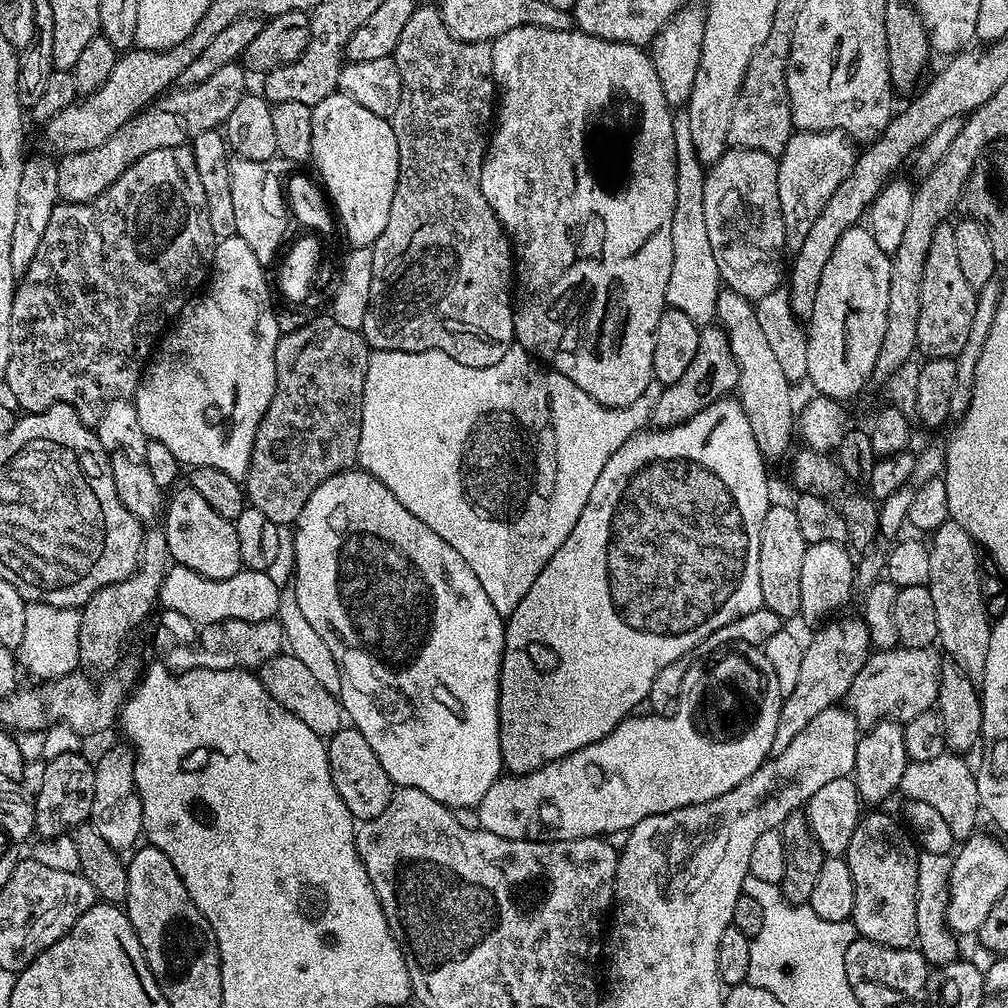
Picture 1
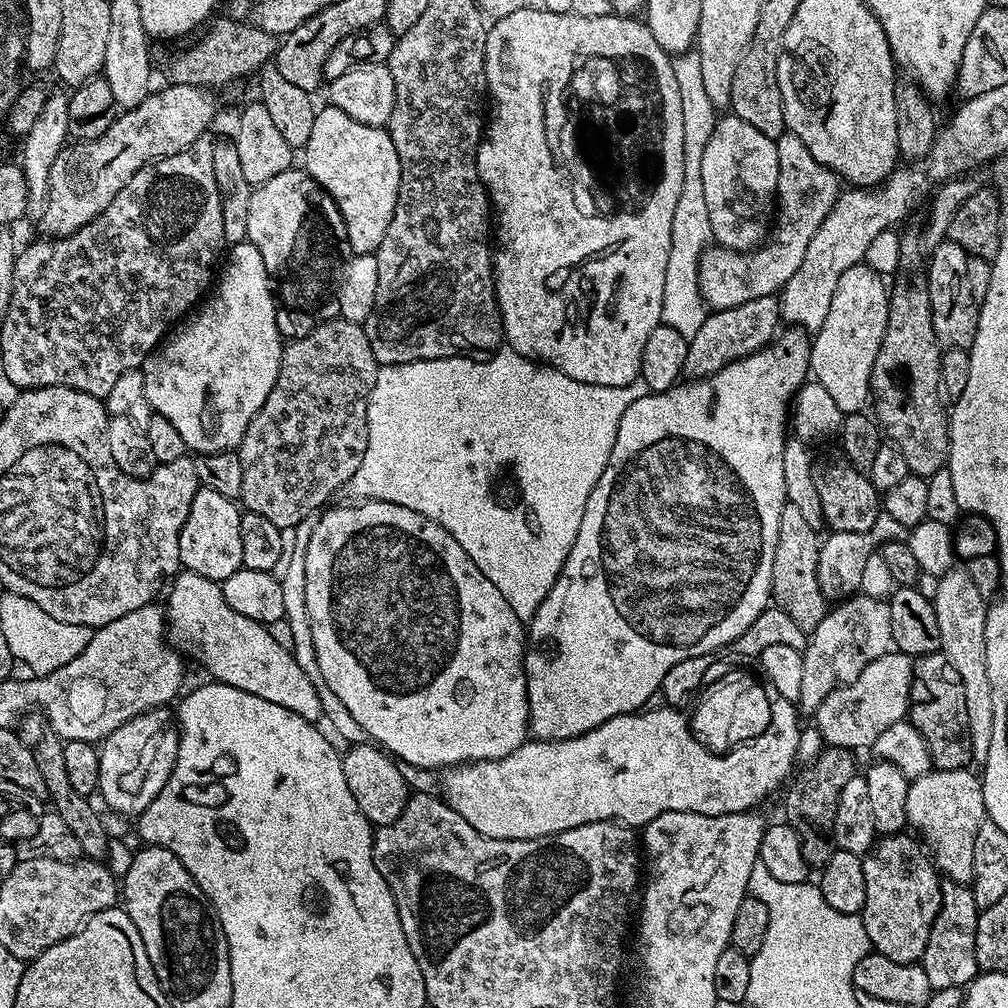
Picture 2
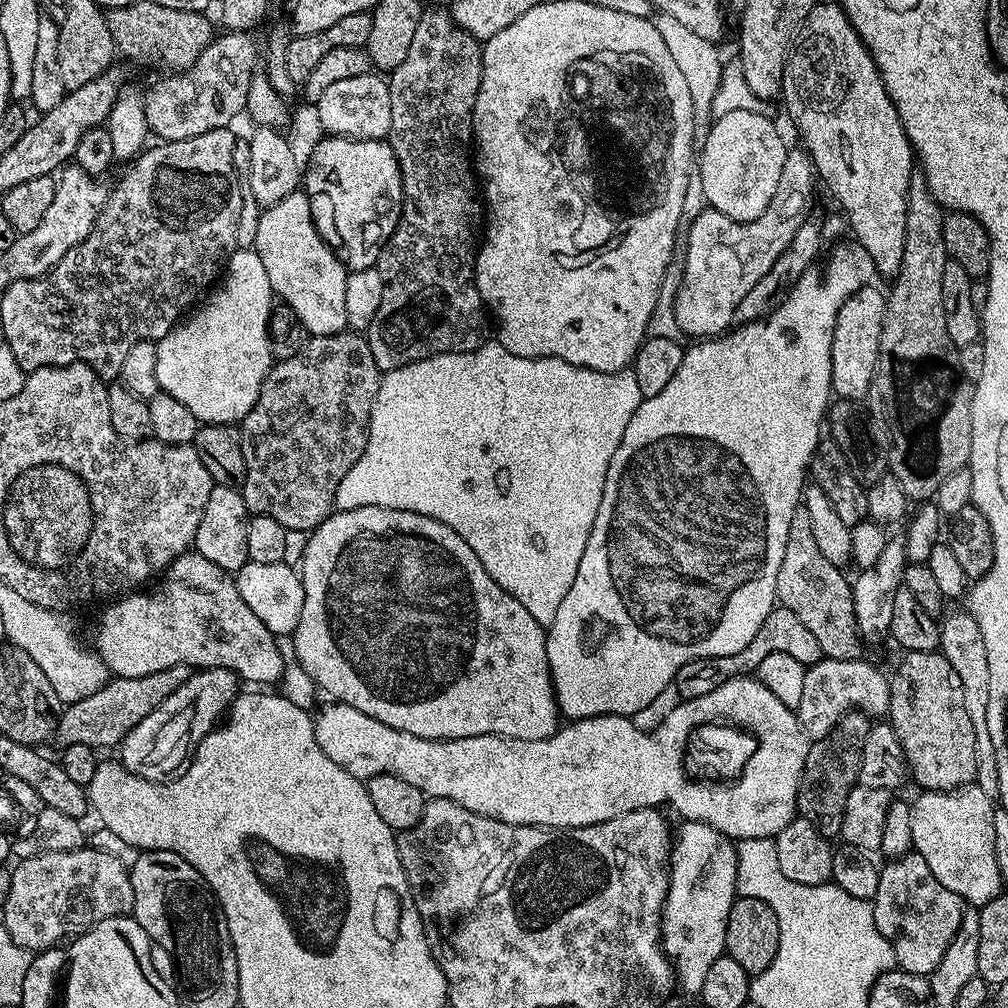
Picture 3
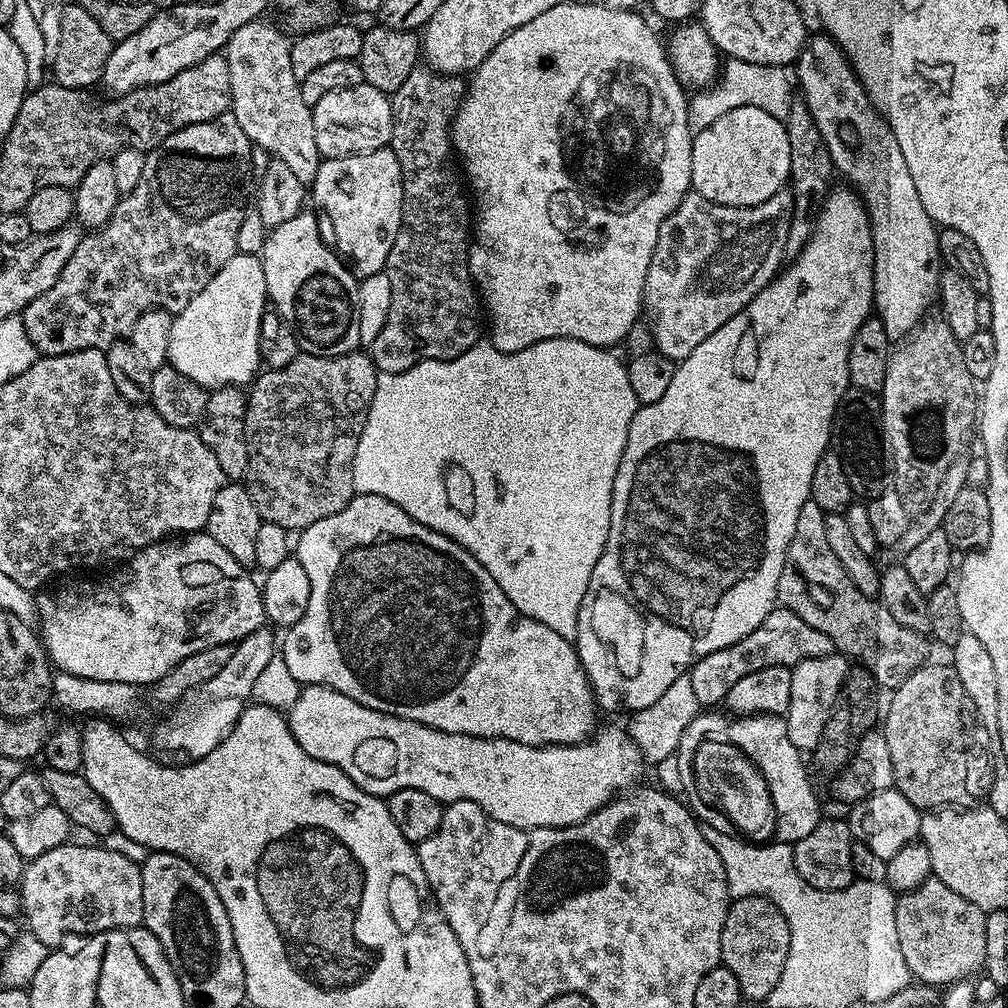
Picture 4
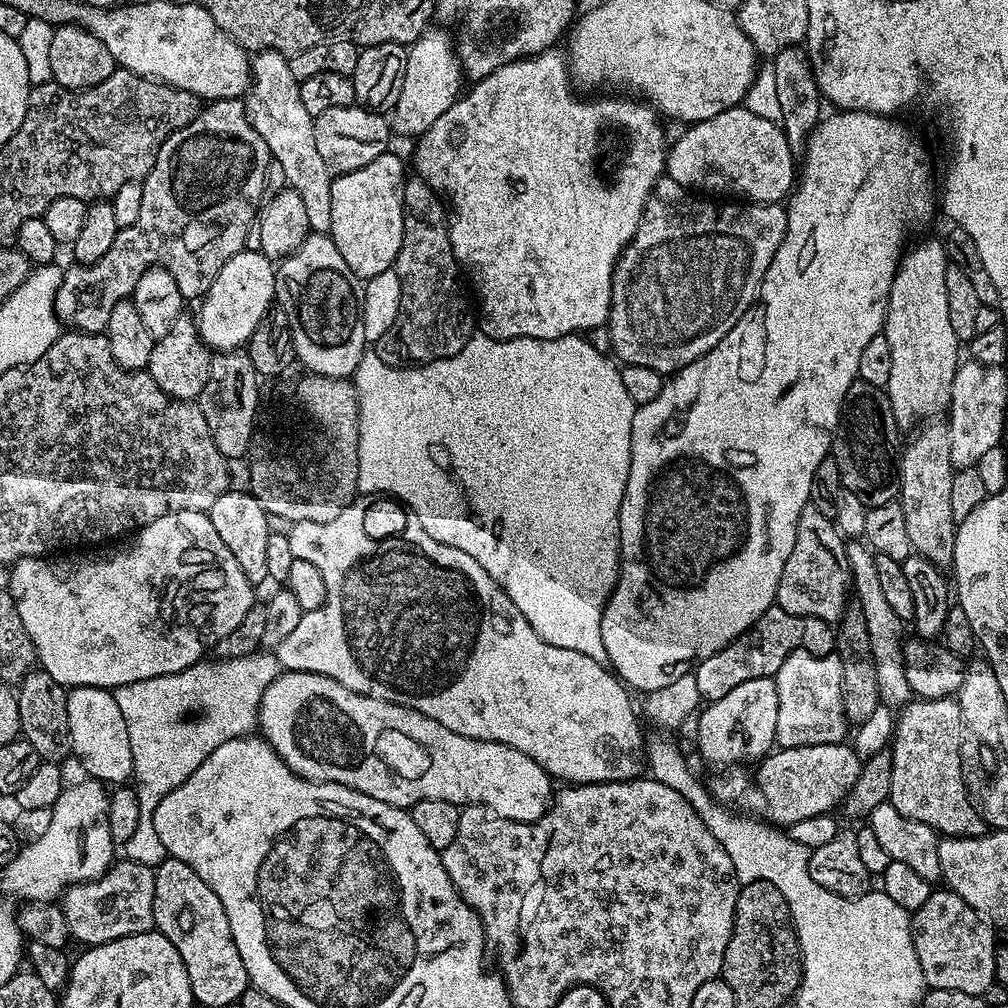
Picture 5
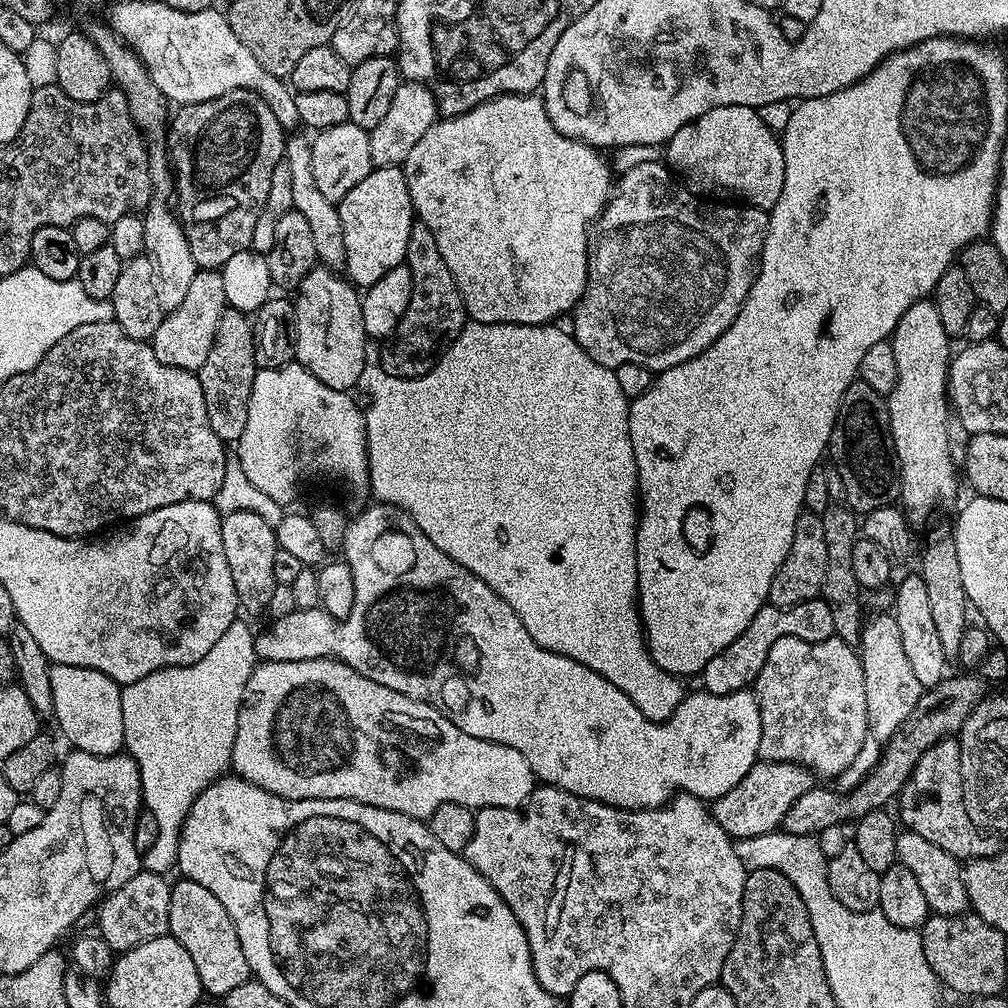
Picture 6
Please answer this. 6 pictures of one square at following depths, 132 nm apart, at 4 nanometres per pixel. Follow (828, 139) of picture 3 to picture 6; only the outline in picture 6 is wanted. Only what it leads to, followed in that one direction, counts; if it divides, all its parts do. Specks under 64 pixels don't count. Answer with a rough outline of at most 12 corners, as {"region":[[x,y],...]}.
{"region":[[931,299],[898,322],[887,393],[908,523],[956,496],[950,338]]}

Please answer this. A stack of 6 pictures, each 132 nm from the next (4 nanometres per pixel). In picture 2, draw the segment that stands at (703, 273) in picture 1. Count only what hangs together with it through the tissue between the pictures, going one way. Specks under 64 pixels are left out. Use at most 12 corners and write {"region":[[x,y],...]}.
{"region":[[695,51],[672,61],[682,94],[682,194],[662,285],[666,326],[689,340],[709,307],[713,239],[702,154],[718,119]]}

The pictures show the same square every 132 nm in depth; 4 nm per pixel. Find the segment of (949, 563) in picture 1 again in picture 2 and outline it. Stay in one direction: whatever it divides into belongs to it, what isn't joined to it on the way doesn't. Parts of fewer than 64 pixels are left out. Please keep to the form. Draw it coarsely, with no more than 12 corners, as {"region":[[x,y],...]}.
{"region":[[967,567],[939,577],[940,651],[962,678],[972,758],[990,754],[989,605]]}

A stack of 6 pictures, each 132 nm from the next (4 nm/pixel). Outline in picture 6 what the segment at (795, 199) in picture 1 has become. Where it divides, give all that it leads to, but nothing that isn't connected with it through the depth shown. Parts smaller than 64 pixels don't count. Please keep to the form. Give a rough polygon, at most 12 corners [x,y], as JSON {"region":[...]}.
{"region":[[663,163],[591,225],[572,337],[659,374],[738,318],[768,212]]}

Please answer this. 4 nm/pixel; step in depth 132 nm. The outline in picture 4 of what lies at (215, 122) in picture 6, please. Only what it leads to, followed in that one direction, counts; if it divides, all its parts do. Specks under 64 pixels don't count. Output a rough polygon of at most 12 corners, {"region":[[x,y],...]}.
{"region":[[170,134],[24,308],[40,356],[106,350],[237,255],[252,140]]}

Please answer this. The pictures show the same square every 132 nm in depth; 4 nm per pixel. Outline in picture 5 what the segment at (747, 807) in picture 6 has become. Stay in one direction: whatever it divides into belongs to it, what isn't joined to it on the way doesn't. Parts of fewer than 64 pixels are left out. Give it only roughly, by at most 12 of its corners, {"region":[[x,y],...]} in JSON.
{"region":[[848,742],[777,747],[759,761],[755,815],[791,826],[858,782]]}

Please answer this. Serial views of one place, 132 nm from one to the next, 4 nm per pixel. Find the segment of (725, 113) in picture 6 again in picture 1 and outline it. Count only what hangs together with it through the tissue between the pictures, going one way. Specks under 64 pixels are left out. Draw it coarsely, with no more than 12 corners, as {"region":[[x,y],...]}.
{"region":[[729,147],[704,178],[720,279],[757,302],[786,276],[778,160]]}

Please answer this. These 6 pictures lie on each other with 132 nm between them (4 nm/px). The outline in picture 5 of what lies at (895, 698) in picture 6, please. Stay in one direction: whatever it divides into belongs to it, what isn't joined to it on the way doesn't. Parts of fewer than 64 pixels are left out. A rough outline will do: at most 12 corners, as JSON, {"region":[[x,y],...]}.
{"region":[[847,545],[877,670],[881,705],[913,699],[904,665],[905,621],[886,603],[876,556]]}

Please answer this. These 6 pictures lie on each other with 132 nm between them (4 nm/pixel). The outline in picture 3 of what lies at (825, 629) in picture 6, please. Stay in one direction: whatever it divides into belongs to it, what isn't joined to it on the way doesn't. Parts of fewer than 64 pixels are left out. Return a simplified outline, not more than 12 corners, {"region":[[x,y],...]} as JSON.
{"region":[[776,606],[738,654],[686,662],[681,700],[755,673],[769,654],[806,666],[825,659],[798,614]]}

